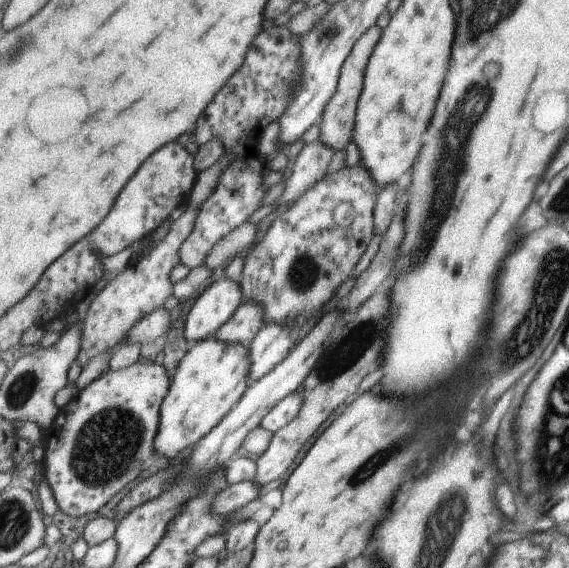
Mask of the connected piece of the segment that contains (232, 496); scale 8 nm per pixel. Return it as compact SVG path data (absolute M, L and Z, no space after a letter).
M245 481L232 484L223 491L214 504L214 513L228 515L239 512L253 500L257 500L261 494L261 485L257 481Z

